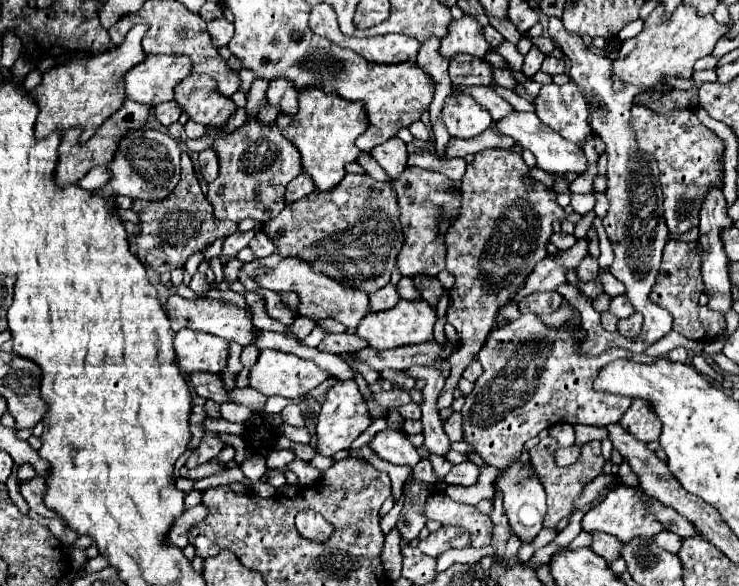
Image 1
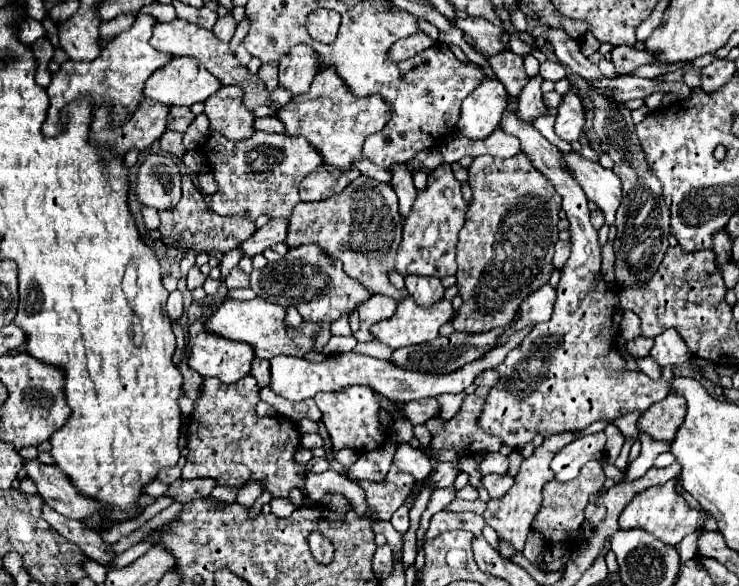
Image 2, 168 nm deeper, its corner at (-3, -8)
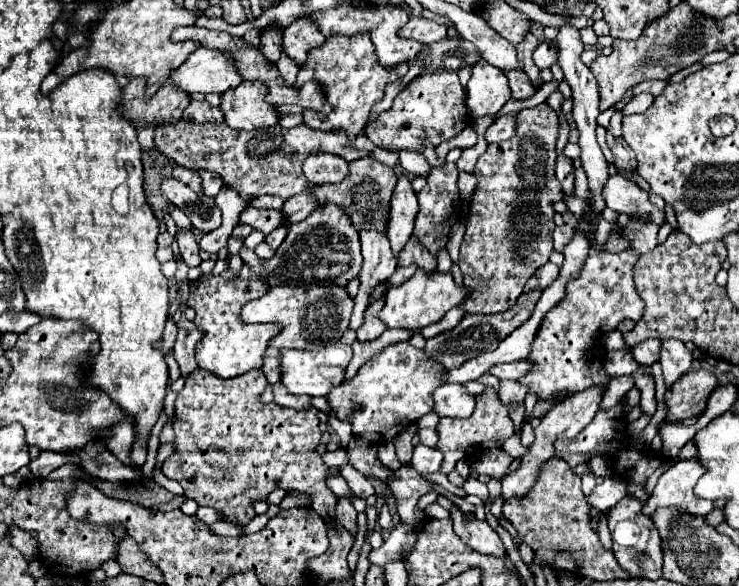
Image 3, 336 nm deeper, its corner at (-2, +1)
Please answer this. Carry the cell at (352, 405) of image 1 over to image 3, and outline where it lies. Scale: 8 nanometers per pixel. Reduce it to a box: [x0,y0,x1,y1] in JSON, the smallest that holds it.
[327,342,443,444]

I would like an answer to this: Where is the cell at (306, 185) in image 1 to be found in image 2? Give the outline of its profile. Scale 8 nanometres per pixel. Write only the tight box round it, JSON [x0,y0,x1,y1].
[300,165,360,201]

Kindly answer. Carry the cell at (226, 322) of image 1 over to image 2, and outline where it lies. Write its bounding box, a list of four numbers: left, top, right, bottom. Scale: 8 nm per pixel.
[206,297,332,359]

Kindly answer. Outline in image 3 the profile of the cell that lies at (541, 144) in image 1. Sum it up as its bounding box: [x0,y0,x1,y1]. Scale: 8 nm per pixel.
[603,174,665,226]

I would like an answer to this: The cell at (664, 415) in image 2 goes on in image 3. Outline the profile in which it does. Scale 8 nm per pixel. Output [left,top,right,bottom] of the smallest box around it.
[665,368,719,422]

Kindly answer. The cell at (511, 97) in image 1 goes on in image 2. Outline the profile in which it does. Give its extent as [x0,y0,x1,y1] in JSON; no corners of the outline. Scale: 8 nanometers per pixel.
[534,115,572,153]

